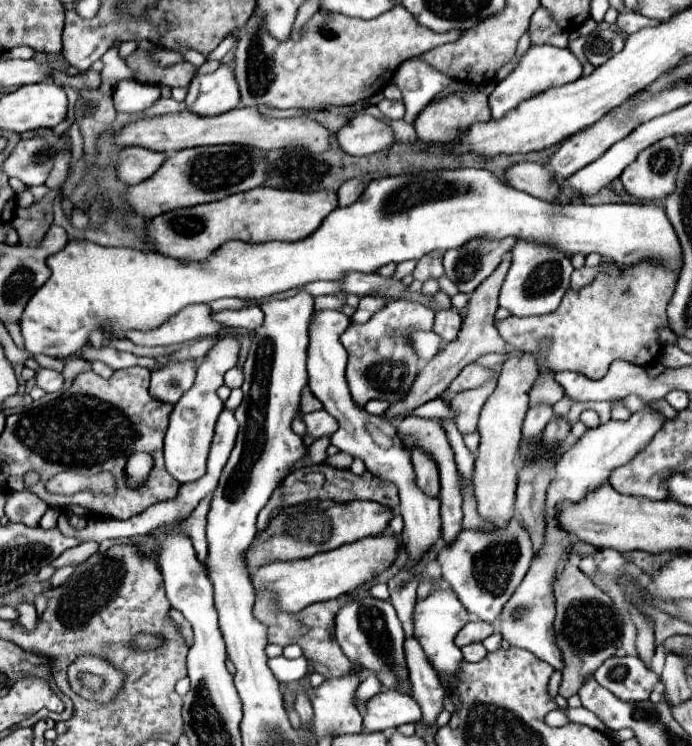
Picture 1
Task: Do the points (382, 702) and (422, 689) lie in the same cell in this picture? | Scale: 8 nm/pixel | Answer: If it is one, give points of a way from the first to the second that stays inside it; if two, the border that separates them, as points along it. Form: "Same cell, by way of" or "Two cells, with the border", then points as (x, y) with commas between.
Two cells, with the border (412, 694), (412, 696), (414, 696), (414, 698), (417, 700), (417, 703), (419, 703), (419, 707), (421, 707), (421, 711), (423, 712), (422, 722)

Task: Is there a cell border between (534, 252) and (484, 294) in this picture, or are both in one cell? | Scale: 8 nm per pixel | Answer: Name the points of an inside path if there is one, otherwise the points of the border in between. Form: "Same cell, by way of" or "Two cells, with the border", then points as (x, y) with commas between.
Two cells, with the border (500, 306), (498, 300), (501, 292), (501, 287), (503, 286), (505, 277), (509, 272), (509, 267), (511, 266), (512, 257), (510, 256), (510, 252)

